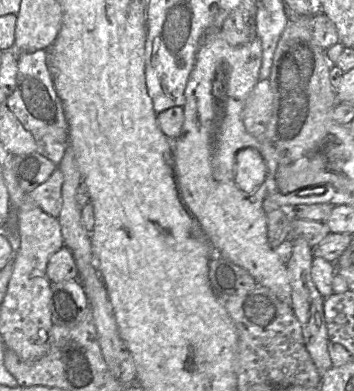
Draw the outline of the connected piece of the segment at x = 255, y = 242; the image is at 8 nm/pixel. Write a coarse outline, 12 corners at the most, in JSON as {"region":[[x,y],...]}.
{"region":[[203,36],[175,140],[181,198],[213,251],[291,307],[263,201],[235,182],[260,40]]}

